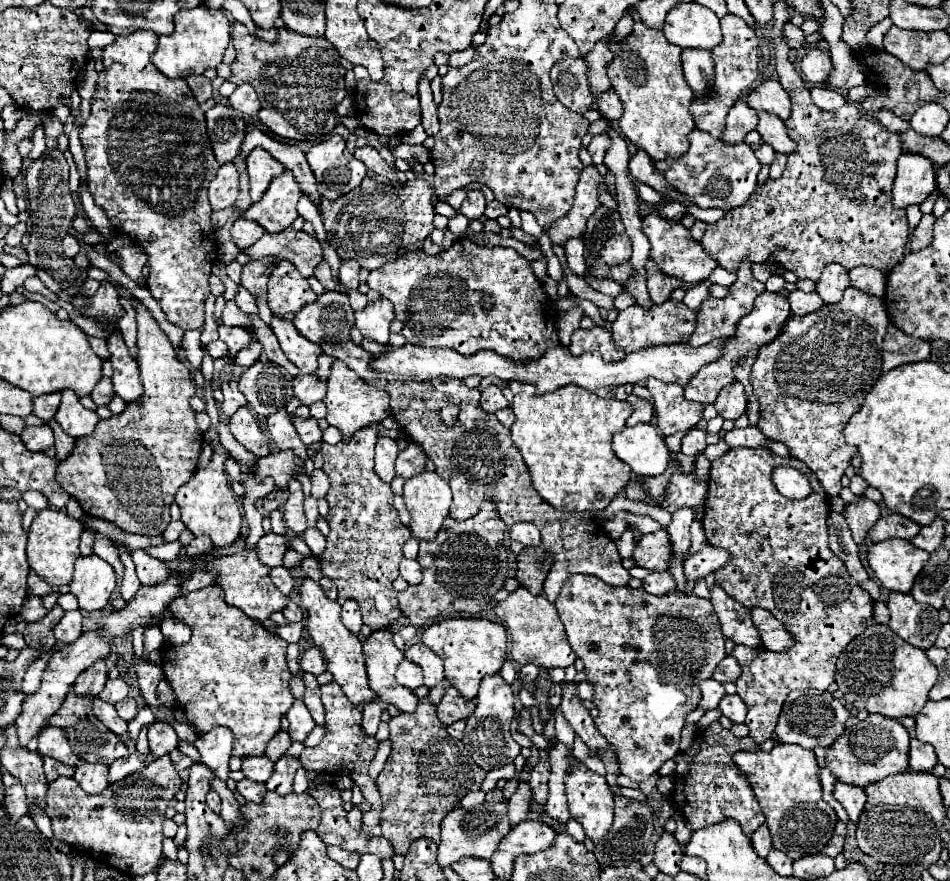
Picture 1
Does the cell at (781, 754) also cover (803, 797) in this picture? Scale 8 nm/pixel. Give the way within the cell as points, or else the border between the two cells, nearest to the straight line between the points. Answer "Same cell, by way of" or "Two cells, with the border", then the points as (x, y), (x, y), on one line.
Same cell, by way of (790, 780), (801, 789)

